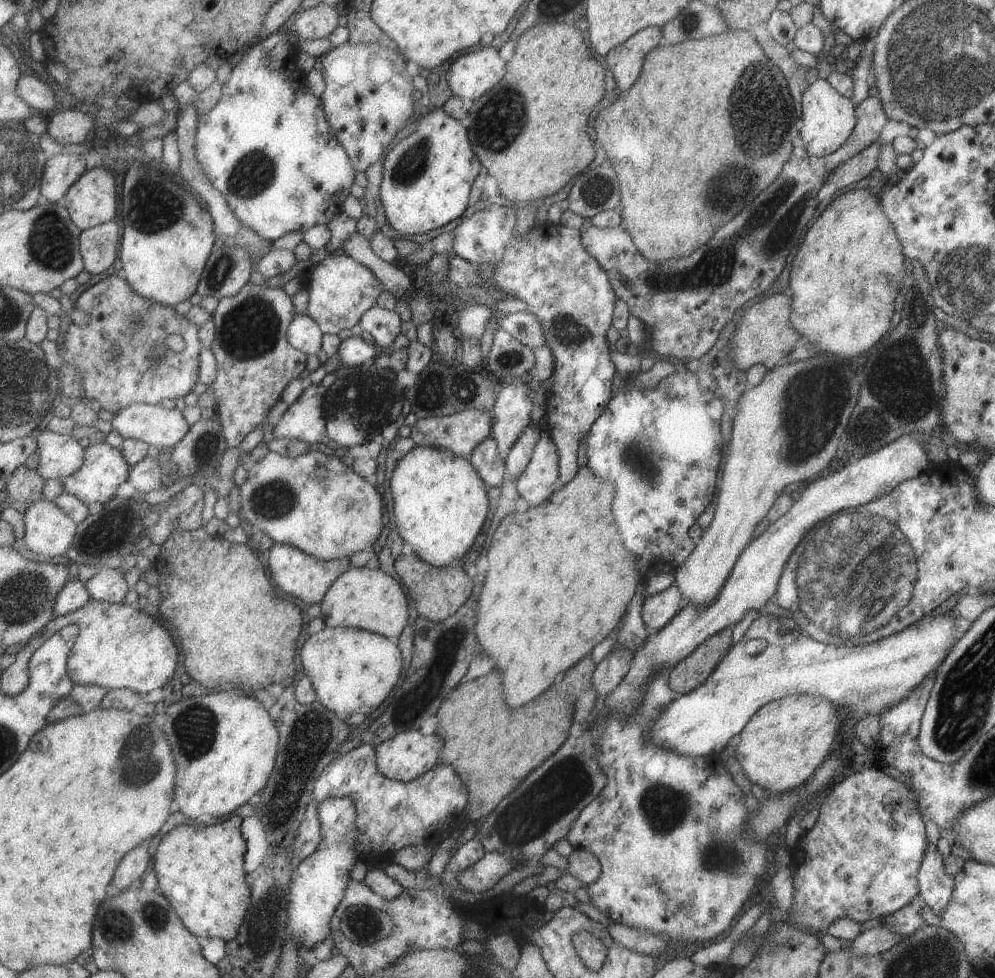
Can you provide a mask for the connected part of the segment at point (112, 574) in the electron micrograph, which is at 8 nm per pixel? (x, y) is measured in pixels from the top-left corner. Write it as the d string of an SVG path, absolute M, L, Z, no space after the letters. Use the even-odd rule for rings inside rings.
M102 569L85 584L93 599L110 603L122 603L131 590L122 569Z

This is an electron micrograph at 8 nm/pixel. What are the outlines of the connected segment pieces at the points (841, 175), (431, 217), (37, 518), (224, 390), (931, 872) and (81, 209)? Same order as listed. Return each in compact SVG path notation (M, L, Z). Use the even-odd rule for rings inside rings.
M877 140L867 148L851 156L851 158L845 159L830 173L826 184L831 183L838 189L847 186L847 184L853 184L853 182L857 182L867 176L871 170L876 168L876 159L881 145L882 142Z
M443 107L435 108L421 119L415 132L397 143L386 157L382 184L376 191L388 222L401 236L438 230L453 221L458 222L469 213L473 185L485 168L471 142L469 130L461 122Z
M42 498L25 510L26 537L23 544L44 556L65 555L72 548L78 522L54 500Z
M245 284L239 294L219 300L212 315L216 325L216 338L211 350L218 362L218 374L211 386L216 396L216 416L223 424L228 449L238 448L247 434L264 422L271 408L281 398L283 390L303 374L303 370L307 368L308 355L289 343L289 328L298 313L294 297L289 296L283 288Z
M932 843L925 847L916 879L918 893L923 897L925 904L936 915L940 915L952 894L952 876L945 874L943 858Z
M104 166L90 167L69 190L63 204L82 232L110 222L119 210L119 192L113 172Z

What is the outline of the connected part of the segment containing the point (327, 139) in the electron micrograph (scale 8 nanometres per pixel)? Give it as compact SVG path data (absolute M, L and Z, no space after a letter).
M282 25L276 32L244 53L240 62L234 67L231 78L222 86L222 97L218 103L213 107L213 110L200 116L197 137L195 138L197 160L199 160L209 181L225 196L228 206L231 206L231 210L239 216L241 222L245 222L245 226L253 228L263 238L273 242L294 231L307 232L315 226L327 225L337 214L345 212L343 204L349 196L352 196L352 187L355 184L355 176L357 176L356 168L352 164L352 159L349 158L348 151L337 140L337 134L333 132L333 128L329 124L323 100L313 94L308 74L298 66L298 49L291 44L287 34L289 34L287 26Z

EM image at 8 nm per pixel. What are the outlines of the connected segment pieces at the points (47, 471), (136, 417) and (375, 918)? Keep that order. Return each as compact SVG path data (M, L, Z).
M40 429L34 435L39 444L38 472L44 479L62 481L85 465L86 450L69 433L57 434Z
M133 404L114 416L112 426L123 439L137 438L157 448L175 448L192 429L181 410Z
M352 905L341 916L343 932L363 946L389 938L396 929L395 921L384 910L367 905Z

